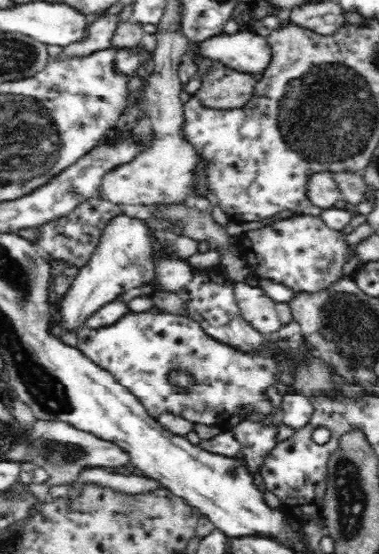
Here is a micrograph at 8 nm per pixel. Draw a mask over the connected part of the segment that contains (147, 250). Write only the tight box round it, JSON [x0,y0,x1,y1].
[56,211,182,330]

